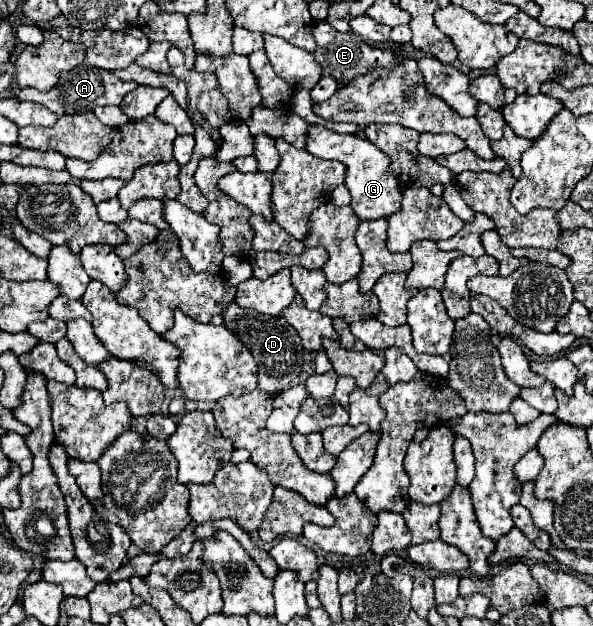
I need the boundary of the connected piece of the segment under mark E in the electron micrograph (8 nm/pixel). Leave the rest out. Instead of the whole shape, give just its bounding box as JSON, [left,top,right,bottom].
[313,22,393,84]

